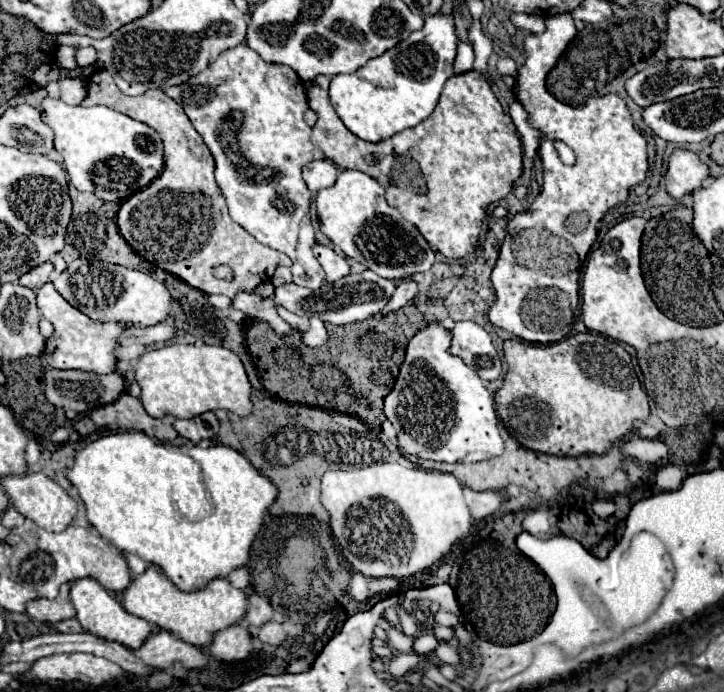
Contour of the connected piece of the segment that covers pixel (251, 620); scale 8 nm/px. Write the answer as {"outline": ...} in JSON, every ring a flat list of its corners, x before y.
{"outline":[[258,594,250,596,248,610,246,610,246,622,250,626,266,624,268,620,272,620,272,614,274,614,274,610,272,610,270,600,266,596,258,596]]}

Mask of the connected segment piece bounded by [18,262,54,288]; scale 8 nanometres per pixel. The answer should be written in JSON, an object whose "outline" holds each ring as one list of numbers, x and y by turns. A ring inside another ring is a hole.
{"outline":[[44,262,36,268,32,268,28,274,24,274,18,282,26,288,40,288,40,284,46,284,50,280,50,272,54,270,52,262]]}

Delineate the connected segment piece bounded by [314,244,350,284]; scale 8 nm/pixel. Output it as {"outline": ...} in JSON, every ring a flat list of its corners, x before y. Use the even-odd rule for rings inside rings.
{"outline":[[316,244,314,246,314,256,316,260,320,262,320,266,324,268,324,278,326,282,338,282,342,280,344,276,350,274,350,266,348,266,348,260,342,258,340,254,336,254,332,248,328,246,322,246,322,244]]}

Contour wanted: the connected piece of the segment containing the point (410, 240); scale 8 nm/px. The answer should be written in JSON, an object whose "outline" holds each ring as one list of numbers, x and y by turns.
{"outline":[[342,170,336,184,316,194,316,212,320,230,342,252,364,264,388,280,404,280,418,272,428,272,434,264,434,252,420,232,406,222,396,208,390,208,384,198,384,188,368,174,358,170]]}

